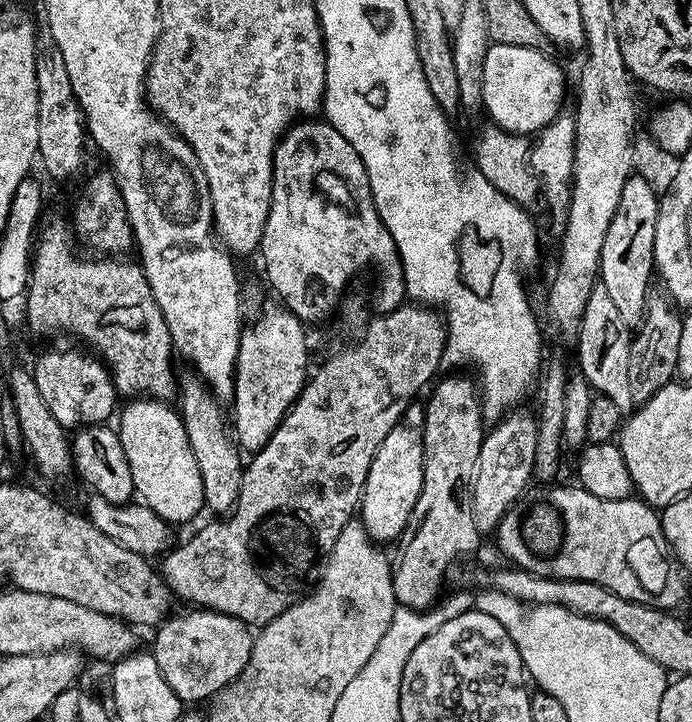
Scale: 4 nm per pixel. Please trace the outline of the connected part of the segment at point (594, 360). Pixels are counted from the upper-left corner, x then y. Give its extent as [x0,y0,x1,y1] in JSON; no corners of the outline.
[574,282,634,414]

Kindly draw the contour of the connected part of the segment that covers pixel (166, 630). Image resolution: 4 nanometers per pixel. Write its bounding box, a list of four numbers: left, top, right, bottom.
[150,611,254,701]

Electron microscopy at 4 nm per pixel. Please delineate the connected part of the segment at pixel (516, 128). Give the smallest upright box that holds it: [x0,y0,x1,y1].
[482,43,564,134]

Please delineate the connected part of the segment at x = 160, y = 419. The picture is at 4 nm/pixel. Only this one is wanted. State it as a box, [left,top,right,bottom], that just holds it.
[118,398,206,526]

